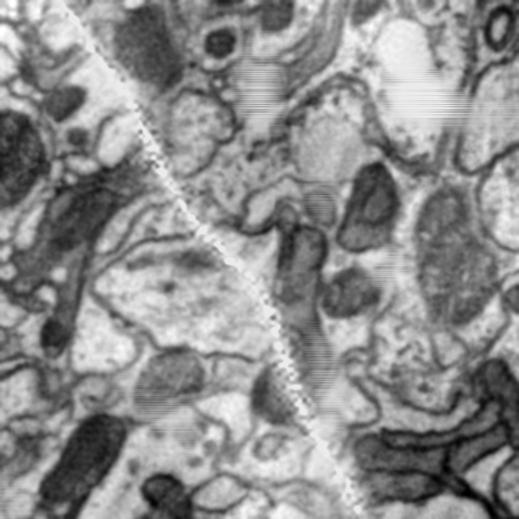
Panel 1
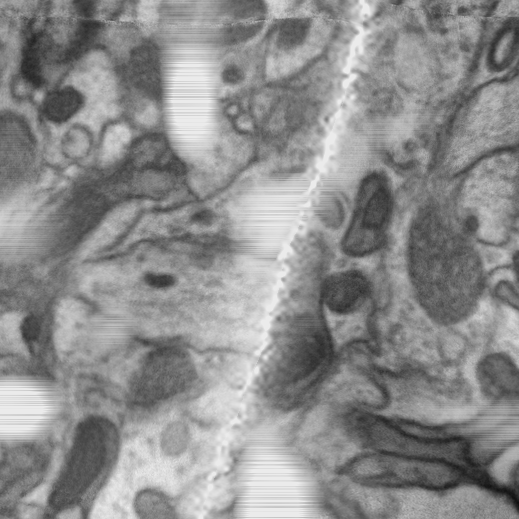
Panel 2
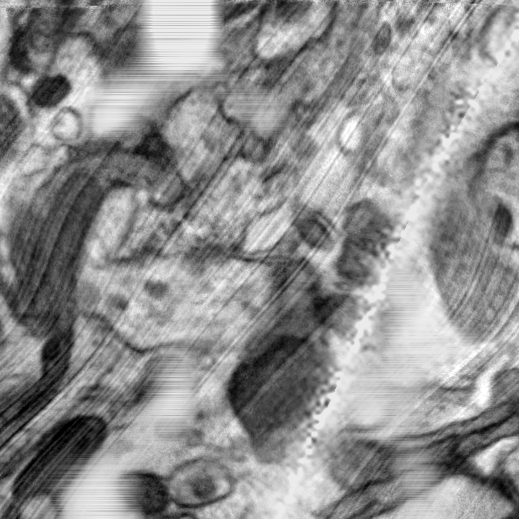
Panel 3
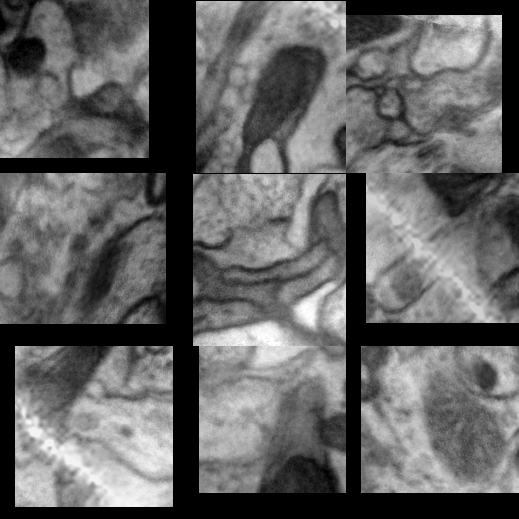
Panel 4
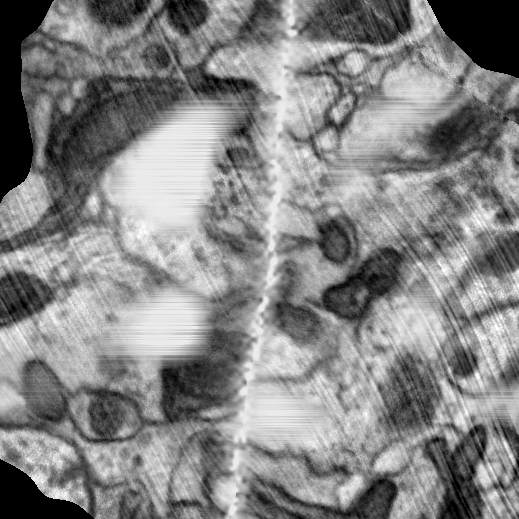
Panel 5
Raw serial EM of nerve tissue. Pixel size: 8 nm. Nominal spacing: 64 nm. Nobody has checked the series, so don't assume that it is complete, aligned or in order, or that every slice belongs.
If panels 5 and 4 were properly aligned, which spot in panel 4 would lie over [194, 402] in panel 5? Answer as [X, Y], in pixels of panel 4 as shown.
[472, 187]

